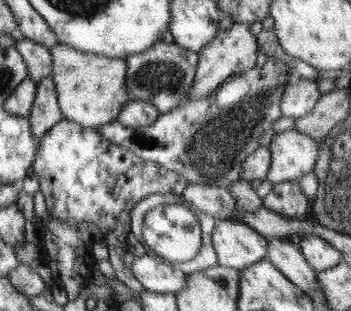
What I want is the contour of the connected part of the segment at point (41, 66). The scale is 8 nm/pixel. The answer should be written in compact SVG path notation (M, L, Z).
M25 38L22 41L16 41L16 51L22 55L27 65L27 75L35 82L51 75L52 54L48 48Z

